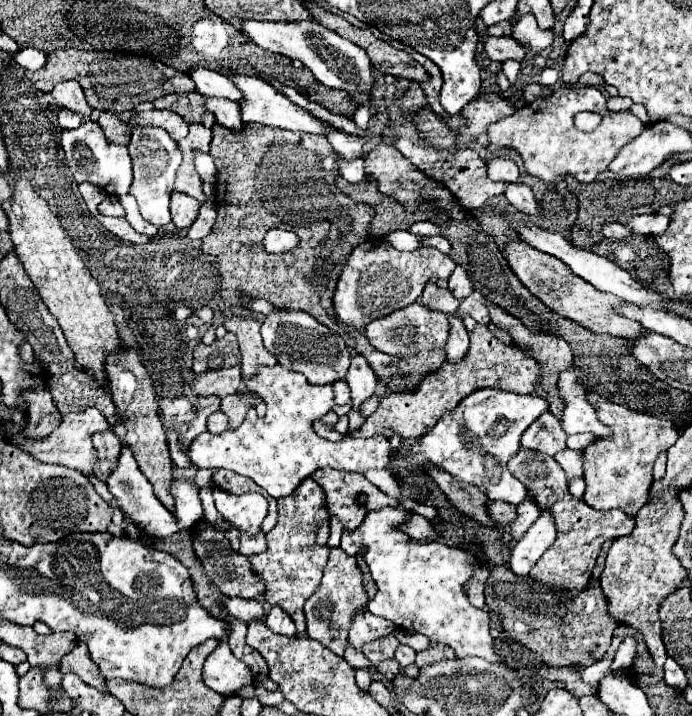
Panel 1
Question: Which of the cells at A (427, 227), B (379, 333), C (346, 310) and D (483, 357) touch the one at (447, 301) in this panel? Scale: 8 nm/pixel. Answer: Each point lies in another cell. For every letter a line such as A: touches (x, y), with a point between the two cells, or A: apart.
A: apart
B: touches (432, 310)
C: touches (424, 287)
D: apart

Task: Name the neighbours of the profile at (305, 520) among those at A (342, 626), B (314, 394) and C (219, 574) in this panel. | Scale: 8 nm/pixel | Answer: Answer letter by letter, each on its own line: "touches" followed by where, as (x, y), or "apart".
A: touches (313, 592)
B: touches (293, 490)
C: touches (256, 574)

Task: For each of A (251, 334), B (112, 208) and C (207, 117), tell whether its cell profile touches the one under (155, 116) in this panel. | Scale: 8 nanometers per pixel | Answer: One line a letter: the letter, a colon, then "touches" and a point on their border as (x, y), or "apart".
A: apart
B: apart
C: touches (173, 112)

